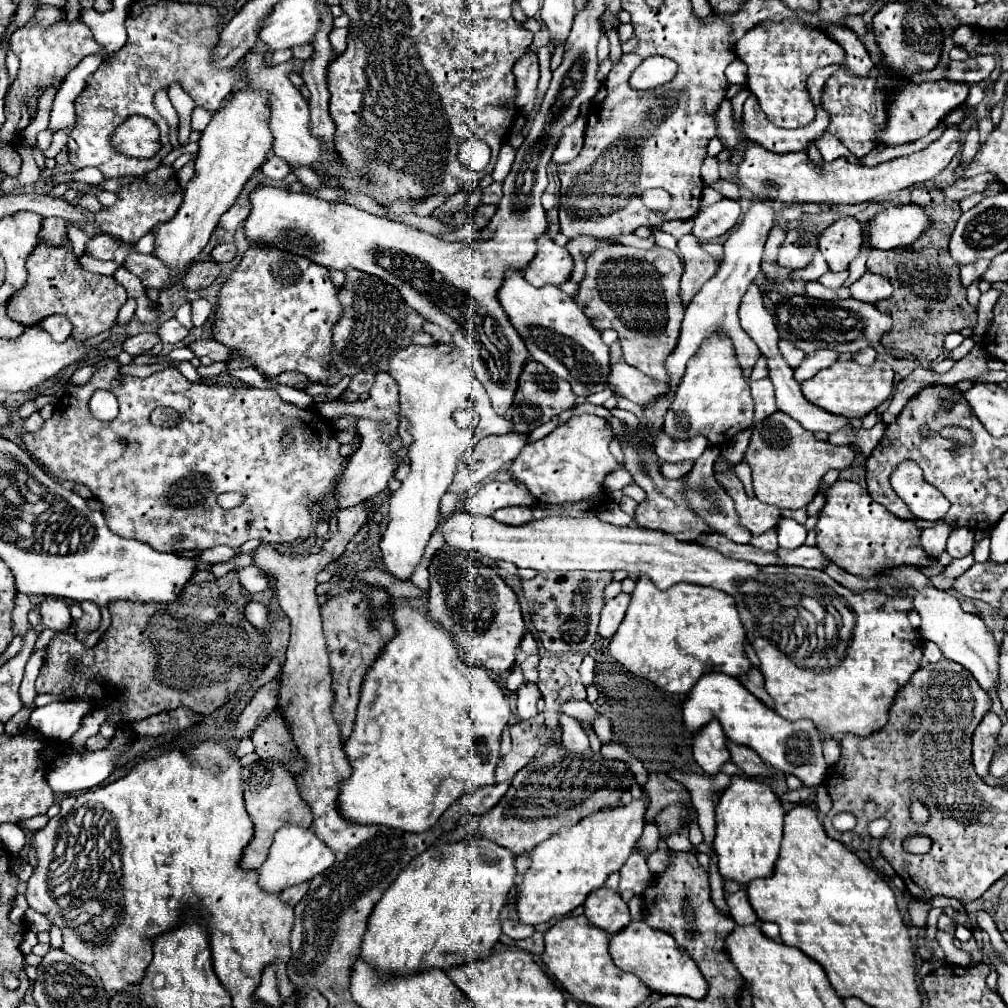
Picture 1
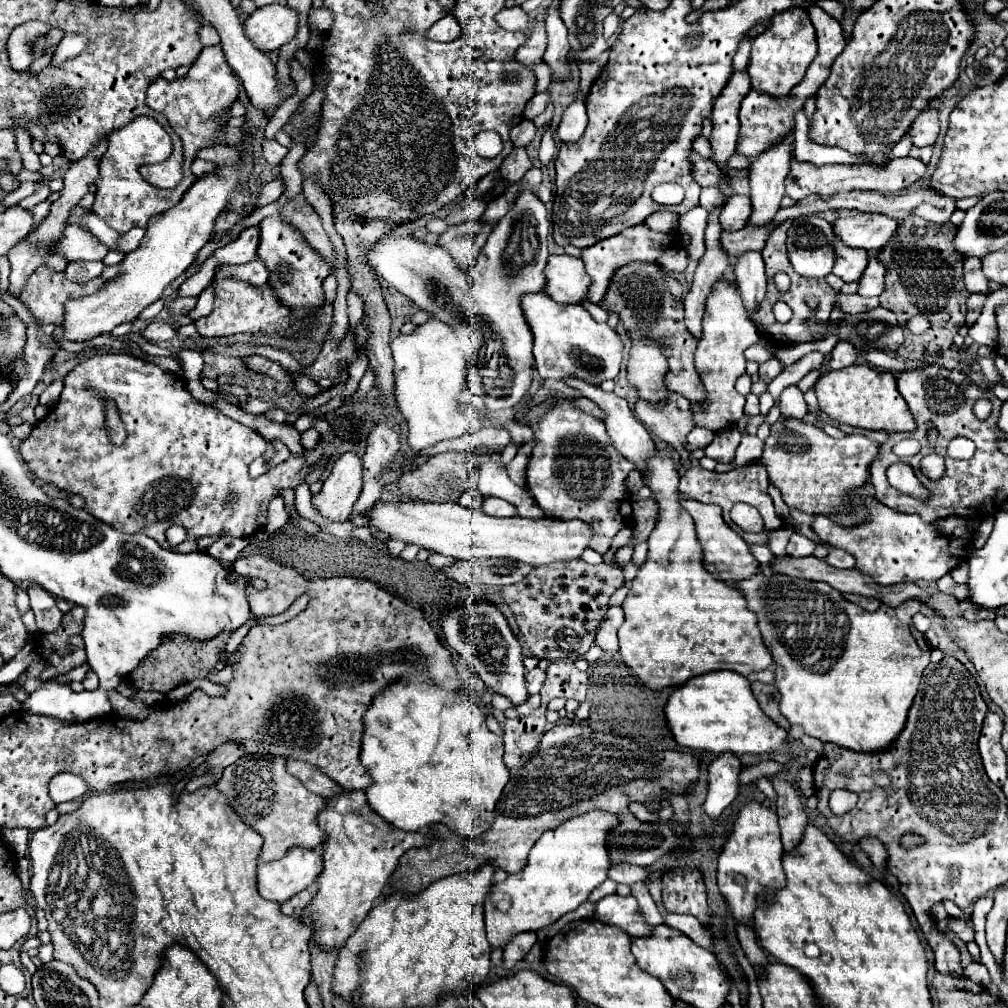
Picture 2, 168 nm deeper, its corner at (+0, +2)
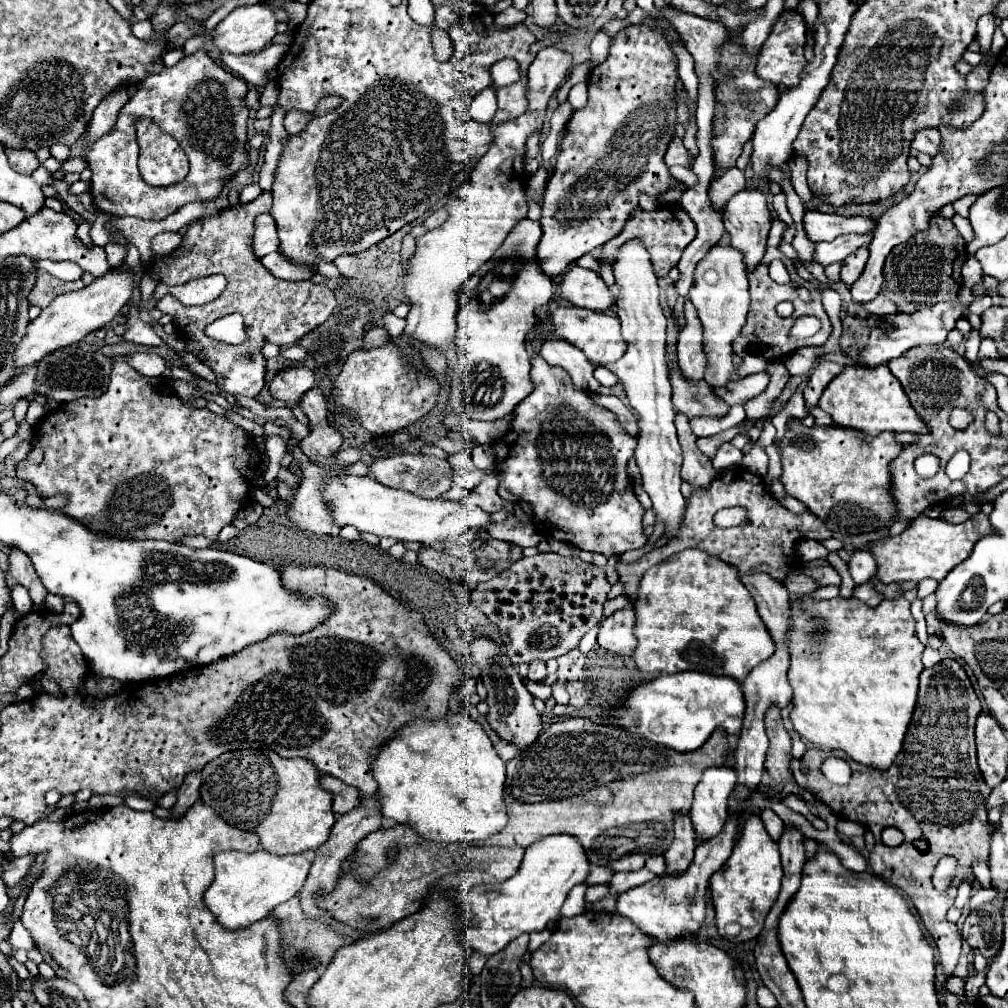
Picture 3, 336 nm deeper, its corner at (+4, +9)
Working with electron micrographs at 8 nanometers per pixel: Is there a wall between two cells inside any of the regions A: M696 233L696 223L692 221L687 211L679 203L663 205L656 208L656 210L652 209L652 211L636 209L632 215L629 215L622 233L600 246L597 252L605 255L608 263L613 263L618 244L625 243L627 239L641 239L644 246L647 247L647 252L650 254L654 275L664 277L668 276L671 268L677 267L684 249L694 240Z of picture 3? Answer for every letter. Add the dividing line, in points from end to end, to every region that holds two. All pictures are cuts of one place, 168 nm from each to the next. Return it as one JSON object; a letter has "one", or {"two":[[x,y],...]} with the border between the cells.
{"A":"one"}

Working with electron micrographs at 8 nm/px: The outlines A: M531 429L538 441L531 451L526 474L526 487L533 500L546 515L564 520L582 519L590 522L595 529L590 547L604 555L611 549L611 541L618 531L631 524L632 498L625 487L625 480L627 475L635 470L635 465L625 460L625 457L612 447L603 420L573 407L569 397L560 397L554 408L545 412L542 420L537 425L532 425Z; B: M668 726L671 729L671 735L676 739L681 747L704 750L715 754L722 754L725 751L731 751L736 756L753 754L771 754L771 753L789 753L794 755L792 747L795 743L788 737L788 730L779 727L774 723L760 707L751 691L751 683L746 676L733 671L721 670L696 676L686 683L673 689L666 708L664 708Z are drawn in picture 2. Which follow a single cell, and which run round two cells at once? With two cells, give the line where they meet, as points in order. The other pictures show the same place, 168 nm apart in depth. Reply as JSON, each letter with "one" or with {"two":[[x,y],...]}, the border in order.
{"A":"one","B":"one"}

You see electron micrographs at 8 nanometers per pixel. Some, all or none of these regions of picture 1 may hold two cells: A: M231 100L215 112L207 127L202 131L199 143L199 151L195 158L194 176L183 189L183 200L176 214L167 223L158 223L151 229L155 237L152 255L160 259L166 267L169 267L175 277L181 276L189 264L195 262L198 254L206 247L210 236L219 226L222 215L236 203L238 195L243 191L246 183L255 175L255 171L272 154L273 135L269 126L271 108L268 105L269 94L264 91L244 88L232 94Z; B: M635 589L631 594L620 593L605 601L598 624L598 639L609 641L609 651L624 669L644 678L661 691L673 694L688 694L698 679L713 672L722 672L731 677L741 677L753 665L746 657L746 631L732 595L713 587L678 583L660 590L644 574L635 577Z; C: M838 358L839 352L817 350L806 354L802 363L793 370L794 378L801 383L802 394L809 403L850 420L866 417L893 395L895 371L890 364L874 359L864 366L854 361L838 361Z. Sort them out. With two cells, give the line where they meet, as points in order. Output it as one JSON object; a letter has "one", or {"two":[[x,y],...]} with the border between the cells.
{"A":"one","B":{"two":[[630,594],[623,619],[609,642]]},"C":{"two":[[837,360],[830,366],[820,369],[801,384]]}}

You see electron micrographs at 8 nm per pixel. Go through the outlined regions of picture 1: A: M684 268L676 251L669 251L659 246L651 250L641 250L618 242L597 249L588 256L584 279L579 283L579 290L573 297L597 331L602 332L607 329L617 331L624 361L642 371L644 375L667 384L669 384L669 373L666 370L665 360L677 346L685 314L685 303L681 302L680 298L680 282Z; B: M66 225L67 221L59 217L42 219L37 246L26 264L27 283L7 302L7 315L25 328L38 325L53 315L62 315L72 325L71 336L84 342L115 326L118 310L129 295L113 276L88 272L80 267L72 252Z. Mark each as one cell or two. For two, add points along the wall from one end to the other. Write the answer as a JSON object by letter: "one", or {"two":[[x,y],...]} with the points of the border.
{"A":"one","B":{"two":[[68,242],[60,246],[43,243],[37,246]]}}

